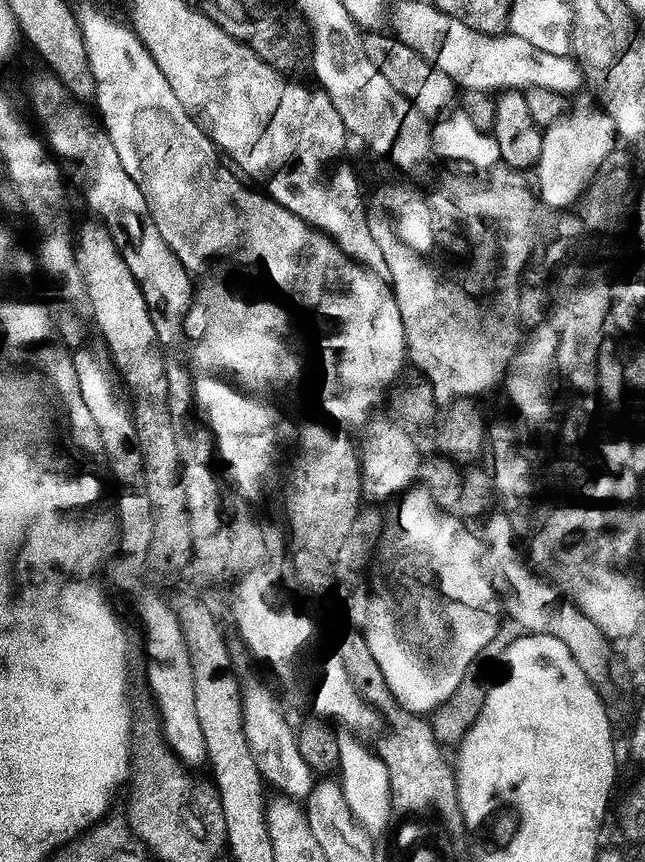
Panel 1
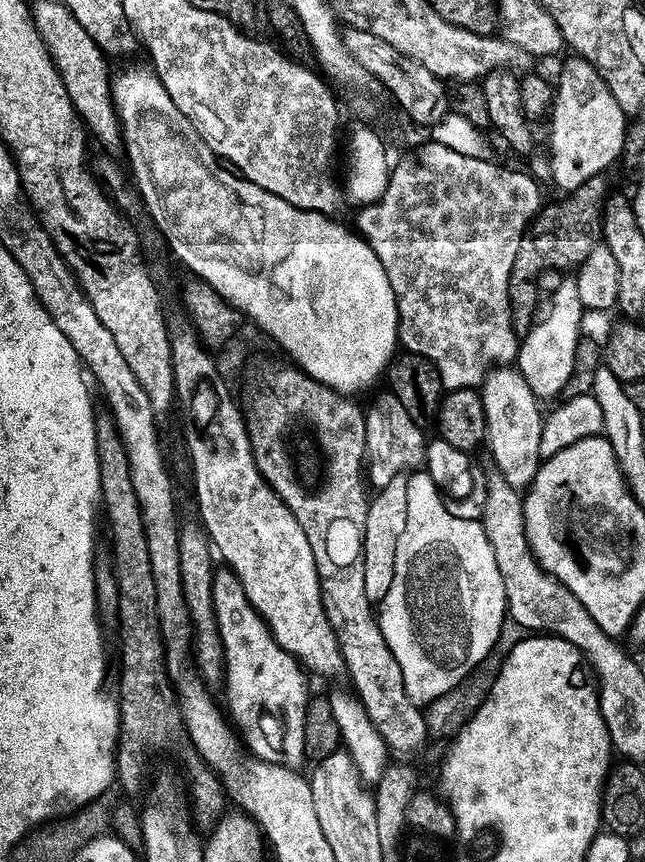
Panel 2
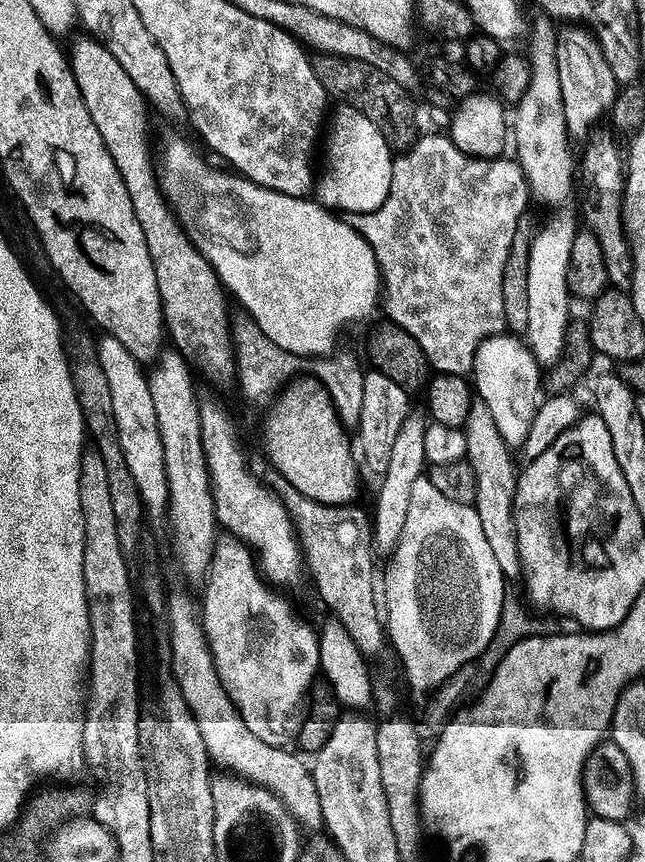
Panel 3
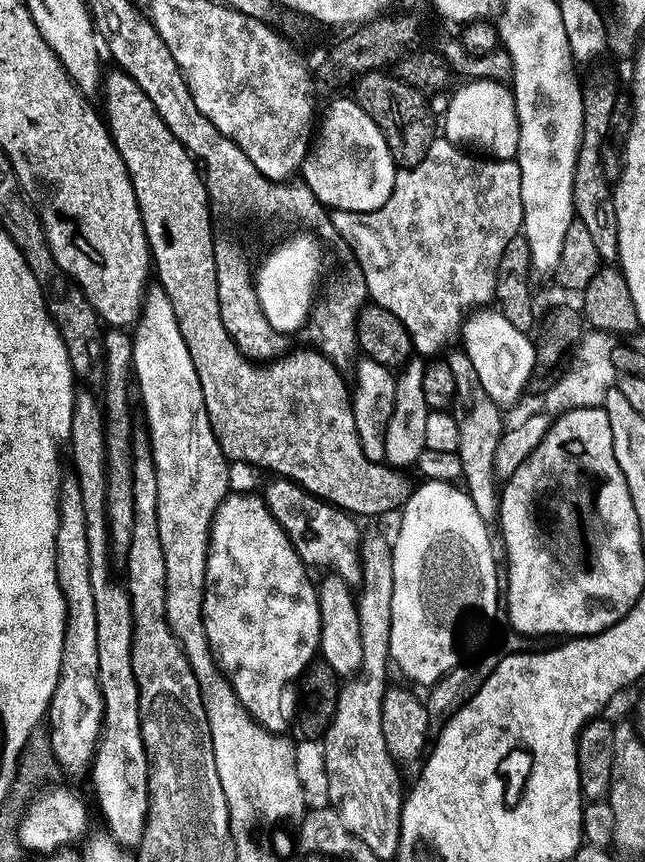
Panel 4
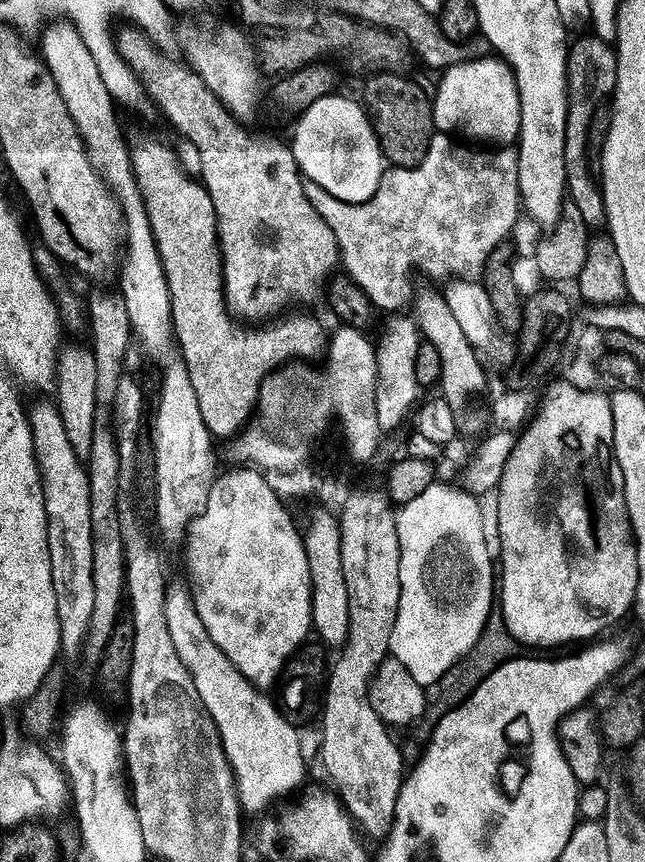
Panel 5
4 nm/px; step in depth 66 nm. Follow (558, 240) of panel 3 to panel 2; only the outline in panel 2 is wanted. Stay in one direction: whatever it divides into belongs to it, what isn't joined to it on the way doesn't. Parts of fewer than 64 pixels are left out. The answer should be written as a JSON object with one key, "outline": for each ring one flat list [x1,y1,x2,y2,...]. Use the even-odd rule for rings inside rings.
{"outline":[[548,270,543,273,543,280,546,287,552,288,548,296,548,309,541,320,539,317,533,323,518,344,518,371,526,378,530,390,538,398,559,397,563,393,566,382,572,376,576,347,582,338,580,319,586,316,586,310,578,298,575,275,561,275,559,271],[560,276,564,277,560,280]]}

